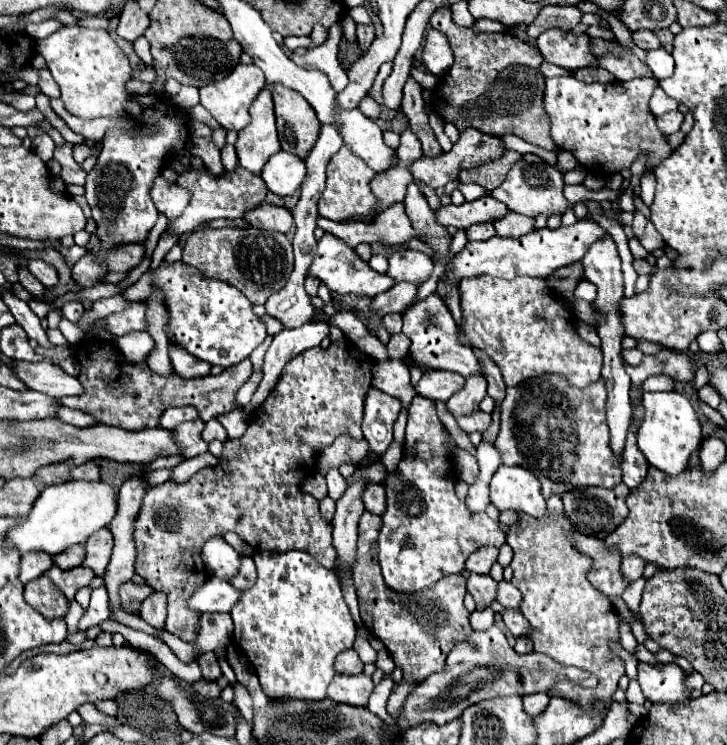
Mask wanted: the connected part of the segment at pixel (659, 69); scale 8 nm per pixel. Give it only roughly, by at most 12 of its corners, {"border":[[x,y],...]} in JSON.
{"border":[[662,47],[646,51],[658,81],[674,73],[674,59]]}

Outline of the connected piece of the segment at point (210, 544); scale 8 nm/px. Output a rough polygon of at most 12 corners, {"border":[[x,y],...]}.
{"border":[[224,539],[206,541],[202,557],[208,573],[230,581],[240,555]]}

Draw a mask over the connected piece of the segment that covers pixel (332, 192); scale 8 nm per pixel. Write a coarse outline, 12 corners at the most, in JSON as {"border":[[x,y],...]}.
{"border":[[350,149],[326,167],[320,215],[364,217],[376,207],[376,173]]}

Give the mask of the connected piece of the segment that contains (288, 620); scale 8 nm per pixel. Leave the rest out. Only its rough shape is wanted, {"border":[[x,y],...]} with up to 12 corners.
{"border":[[304,551],[254,553],[230,611],[272,699],[326,699],[356,625]]}

